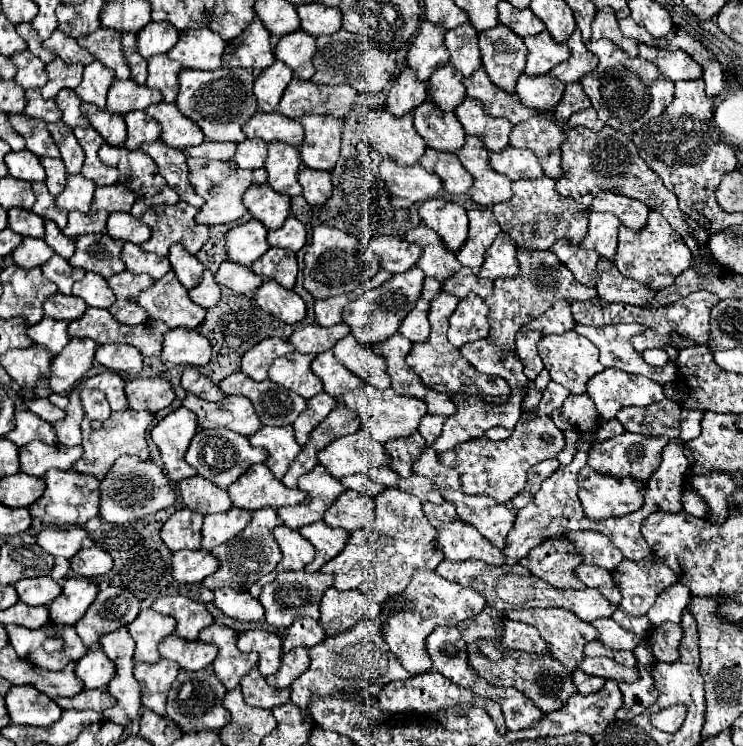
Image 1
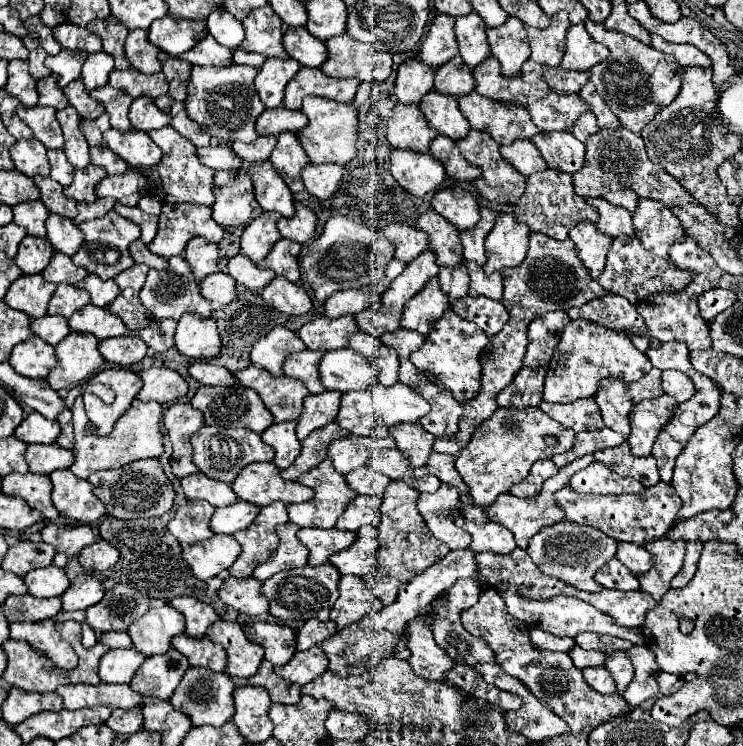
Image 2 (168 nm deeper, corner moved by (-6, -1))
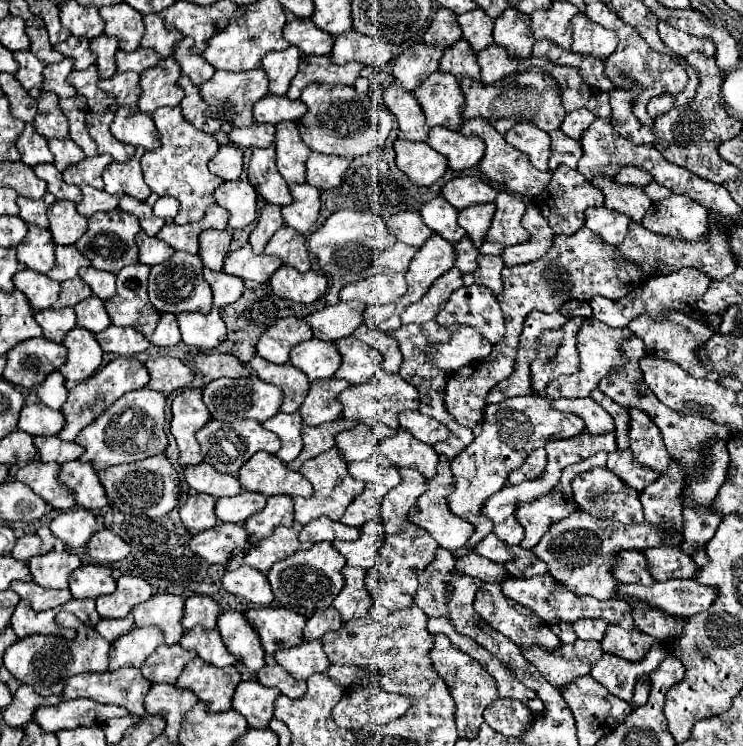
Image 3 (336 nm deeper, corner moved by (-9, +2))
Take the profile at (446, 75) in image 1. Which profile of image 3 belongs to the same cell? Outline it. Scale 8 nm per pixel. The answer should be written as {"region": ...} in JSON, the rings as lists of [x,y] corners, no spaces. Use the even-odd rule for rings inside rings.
{"region":[[[459,39],[451,47],[443,51],[439,71],[451,73],[457,79],[461,77],[475,77],[479,79],[479,65],[477,65],[477,53],[473,53],[471,45],[465,39]]]}

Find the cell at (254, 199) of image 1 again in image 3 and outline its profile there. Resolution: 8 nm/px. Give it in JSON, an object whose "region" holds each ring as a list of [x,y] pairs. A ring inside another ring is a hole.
{"region":[[[275,145],[255,147],[249,163],[249,183],[257,193],[273,205],[291,205],[293,197],[281,173],[275,167]]]}

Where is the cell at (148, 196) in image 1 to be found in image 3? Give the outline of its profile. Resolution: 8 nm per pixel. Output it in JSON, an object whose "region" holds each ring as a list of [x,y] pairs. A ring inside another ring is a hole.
{"region":[[[119,107],[115,121],[111,123],[111,133],[123,143],[143,147],[147,151],[159,147],[157,127],[149,113],[131,113],[127,107]]]}

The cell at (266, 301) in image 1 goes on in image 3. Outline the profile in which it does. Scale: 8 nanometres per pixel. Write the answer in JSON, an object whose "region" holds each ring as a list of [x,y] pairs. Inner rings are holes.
{"region":[[[281,265],[279,271],[275,271],[271,277],[271,289],[275,291],[275,295],[283,299],[313,303],[325,293],[327,277],[313,269],[309,269],[307,273],[301,273],[295,267]]]}

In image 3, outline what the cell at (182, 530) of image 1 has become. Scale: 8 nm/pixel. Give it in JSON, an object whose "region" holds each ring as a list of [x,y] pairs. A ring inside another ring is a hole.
{"region":[[[195,493],[185,501],[179,513],[181,513],[181,521],[187,527],[187,531],[195,535],[199,531],[205,531],[217,525],[217,517],[213,509],[215,509],[215,499],[211,495]]]}

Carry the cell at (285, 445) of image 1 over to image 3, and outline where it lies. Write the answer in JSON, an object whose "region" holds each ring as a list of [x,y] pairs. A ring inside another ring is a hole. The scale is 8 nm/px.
{"region":[[[279,411],[277,415],[273,415],[271,419],[267,419],[263,423],[265,429],[277,433],[277,437],[281,441],[281,449],[277,451],[277,457],[285,463],[293,461],[303,449],[301,425],[303,425],[303,421],[301,421],[299,411],[295,411],[295,413],[281,413]]]}

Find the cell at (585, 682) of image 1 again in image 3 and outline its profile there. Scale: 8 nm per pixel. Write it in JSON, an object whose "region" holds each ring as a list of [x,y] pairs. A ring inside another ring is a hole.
{"region":[[[603,653],[603,657],[593,665],[591,677],[603,687],[607,687],[609,693],[629,701],[635,677],[651,673],[663,661],[663,657],[667,657],[667,653],[647,653],[647,657],[633,663],[623,657]]]}

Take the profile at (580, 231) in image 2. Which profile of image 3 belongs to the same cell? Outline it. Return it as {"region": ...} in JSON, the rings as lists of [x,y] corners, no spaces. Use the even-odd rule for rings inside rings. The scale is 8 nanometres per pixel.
{"region":[[[591,207],[585,213],[585,227],[599,233],[609,245],[619,245],[627,235],[629,217],[623,213],[615,213],[613,209],[603,207]]]}

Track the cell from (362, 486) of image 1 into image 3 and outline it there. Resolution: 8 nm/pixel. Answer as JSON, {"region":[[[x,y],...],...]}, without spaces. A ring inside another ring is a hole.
{"region":[[[371,455],[365,461],[349,463],[349,473],[361,481],[377,481],[387,489],[393,489],[401,483],[401,475],[395,465],[391,465],[383,455]]]}

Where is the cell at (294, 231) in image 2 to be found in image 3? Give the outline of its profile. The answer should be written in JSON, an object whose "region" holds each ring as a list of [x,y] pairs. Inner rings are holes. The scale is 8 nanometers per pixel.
{"region":[[[309,183],[303,185],[289,185],[293,203],[283,207],[283,219],[285,225],[293,227],[299,233],[311,231],[319,217],[319,205],[321,205],[321,193],[317,187],[311,187]]]}

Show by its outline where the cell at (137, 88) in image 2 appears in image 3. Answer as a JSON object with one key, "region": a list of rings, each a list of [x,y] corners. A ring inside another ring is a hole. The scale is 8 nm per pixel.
{"region":[[[139,47],[139,49],[131,51],[131,53],[119,49],[115,59],[117,59],[117,71],[119,71],[119,73],[123,73],[123,71],[143,73],[145,69],[155,67],[155,65],[159,65],[159,61],[161,61],[161,57],[159,57],[153,49],[143,49],[143,47]]]}

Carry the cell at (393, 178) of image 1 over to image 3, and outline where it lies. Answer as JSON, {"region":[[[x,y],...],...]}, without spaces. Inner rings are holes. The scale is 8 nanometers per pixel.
{"region":[[[397,139],[393,149],[397,153],[397,167],[417,185],[431,185],[447,171],[445,157],[431,149],[429,143]]]}

